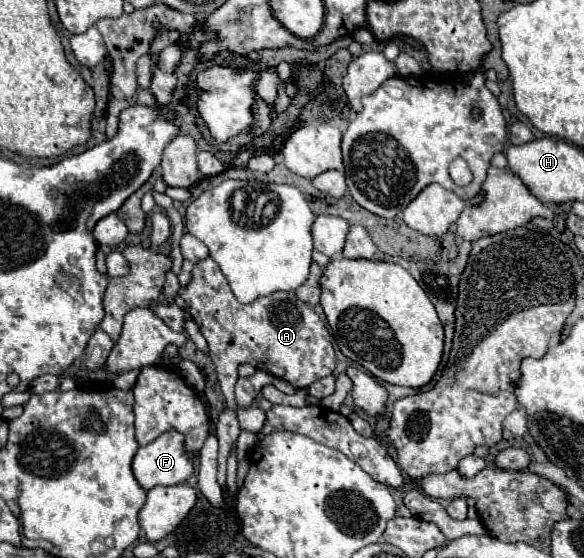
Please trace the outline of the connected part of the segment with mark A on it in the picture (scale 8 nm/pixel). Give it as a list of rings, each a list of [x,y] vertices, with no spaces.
[[[212,258],[194,264],[190,282],[182,286],[178,294],[186,300],[186,308],[192,320],[200,326],[210,346],[210,358],[216,366],[218,382],[226,398],[228,410],[224,410],[216,422],[216,436],[220,440],[218,484],[226,488],[226,460],[234,450],[240,434],[240,426],[234,414],[234,384],[238,380],[238,366],[250,364],[290,382],[294,388],[308,388],[312,380],[326,378],[336,370],[332,336],[318,314],[300,302],[294,292],[274,292],[250,304],[240,304],[234,298],[220,266]]]

